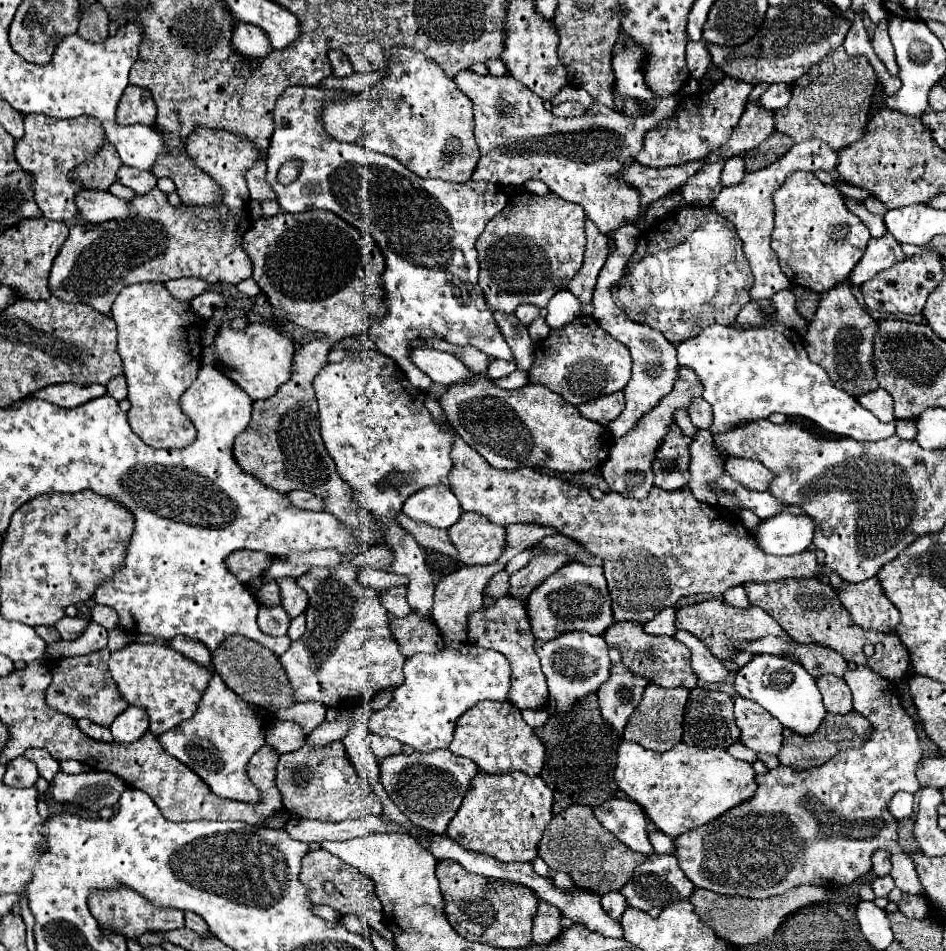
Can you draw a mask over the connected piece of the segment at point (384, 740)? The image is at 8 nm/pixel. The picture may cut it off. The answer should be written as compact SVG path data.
M371 735L369 739L369 745L375 753L377 759L385 759L389 755L397 755L397 753L403 753L403 747L397 739L389 739L389 737L379 737L379 735Z

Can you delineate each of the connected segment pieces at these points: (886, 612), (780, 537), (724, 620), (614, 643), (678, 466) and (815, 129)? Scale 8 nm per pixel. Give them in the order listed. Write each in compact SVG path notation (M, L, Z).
M877 577L861 583L843 581L835 589L841 605L849 611L851 619L865 631L895 633L899 625L899 611L885 595Z
M791 513L775 515L773 519L761 521L757 531L753 531L753 537L757 539L759 547L763 551L771 553L771 555L795 555L795 553L803 553L813 543L813 535L815 535L815 523L805 513L803 515L791 515Z
M709 599L703 603L681 607L675 613L677 613L675 627L687 629L693 635L697 635L705 645L711 647L713 655L719 659L729 659L731 653L739 651L739 645L743 641L755 641L755 639L761 639L765 635L777 635L777 637L791 641L791 637L781 629L781 625L775 619L771 619L769 613L765 613L761 607L755 607L755 605L745 609L745 611L735 611L733 607L729 607L721 599Z
M617 621L603 633L603 637L609 647L619 649L623 657L623 665L633 675L645 677L649 683L655 683L665 689L671 689L671 687L695 689L697 687L697 675L693 673L689 663L691 653L673 635L649 635L643 631L643 625L637 621Z
M673 423L669 435L665 437L665 443L661 443L653 461L657 487L663 487L667 491L679 491L689 483L689 443L691 439L683 435L683 431Z
M839 47L825 63L819 63L809 75L803 75L791 85L791 101L775 113L775 129L789 135L795 143L819 139L833 151L841 151L865 139L877 83L875 69L865 57L849 57L845 49Z

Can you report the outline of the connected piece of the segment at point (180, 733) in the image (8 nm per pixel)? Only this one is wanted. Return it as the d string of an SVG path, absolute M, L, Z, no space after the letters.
M213 673L201 701L197 703L195 715L185 719L185 723L173 727L173 731L159 735L159 741L169 755L195 771L217 797L253 805L261 801L261 793L249 781L245 767L251 755L265 743L263 721L255 715L251 705L241 701L239 695L223 683L217 673Z

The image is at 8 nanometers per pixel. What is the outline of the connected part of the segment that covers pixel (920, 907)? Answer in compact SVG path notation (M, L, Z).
M893 889L889 893L889 901L897 903L899 905L899 911L905 915L905 917L913 917L913 919L923 919L927 915L927 905L925 905L925 899L921 895L909 895L901 889Z

